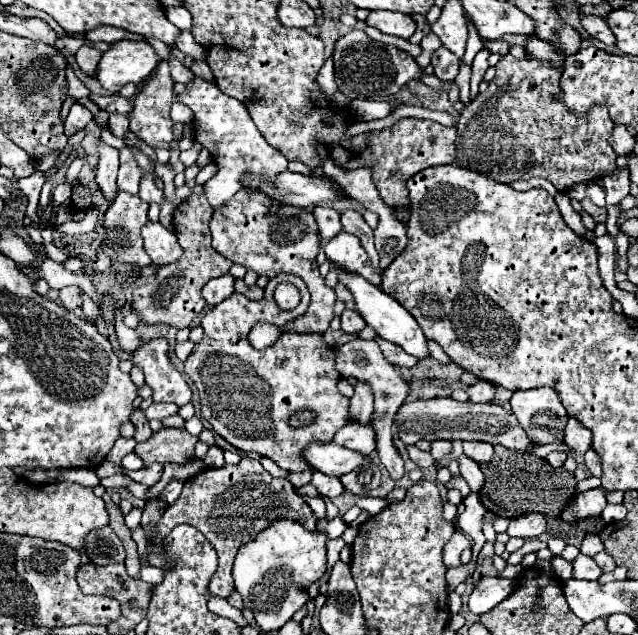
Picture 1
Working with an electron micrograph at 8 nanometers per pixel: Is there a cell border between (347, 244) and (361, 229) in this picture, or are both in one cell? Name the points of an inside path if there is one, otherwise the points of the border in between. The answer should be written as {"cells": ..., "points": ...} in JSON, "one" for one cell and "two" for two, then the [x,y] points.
{"cells":"two","points":[[343,230],[360,239],[360,243],[366,250],[372,267],[381,276]]}

